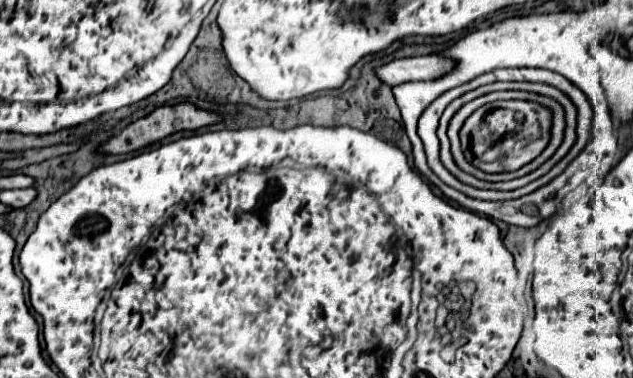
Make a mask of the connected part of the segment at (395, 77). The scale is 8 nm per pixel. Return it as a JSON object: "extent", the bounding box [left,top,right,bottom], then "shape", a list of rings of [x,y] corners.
{"extent":[376,54,452,87],"shape":[[[436,54],[419,57],[406,57],[406,59],[394,59],[386,65],[376,67],[376,77],[394,87],[404,81],[422,81],[422,79],[436,79],[444,75],[448,69],[452,69],[452,63],[448,59],[442,59]]]}

